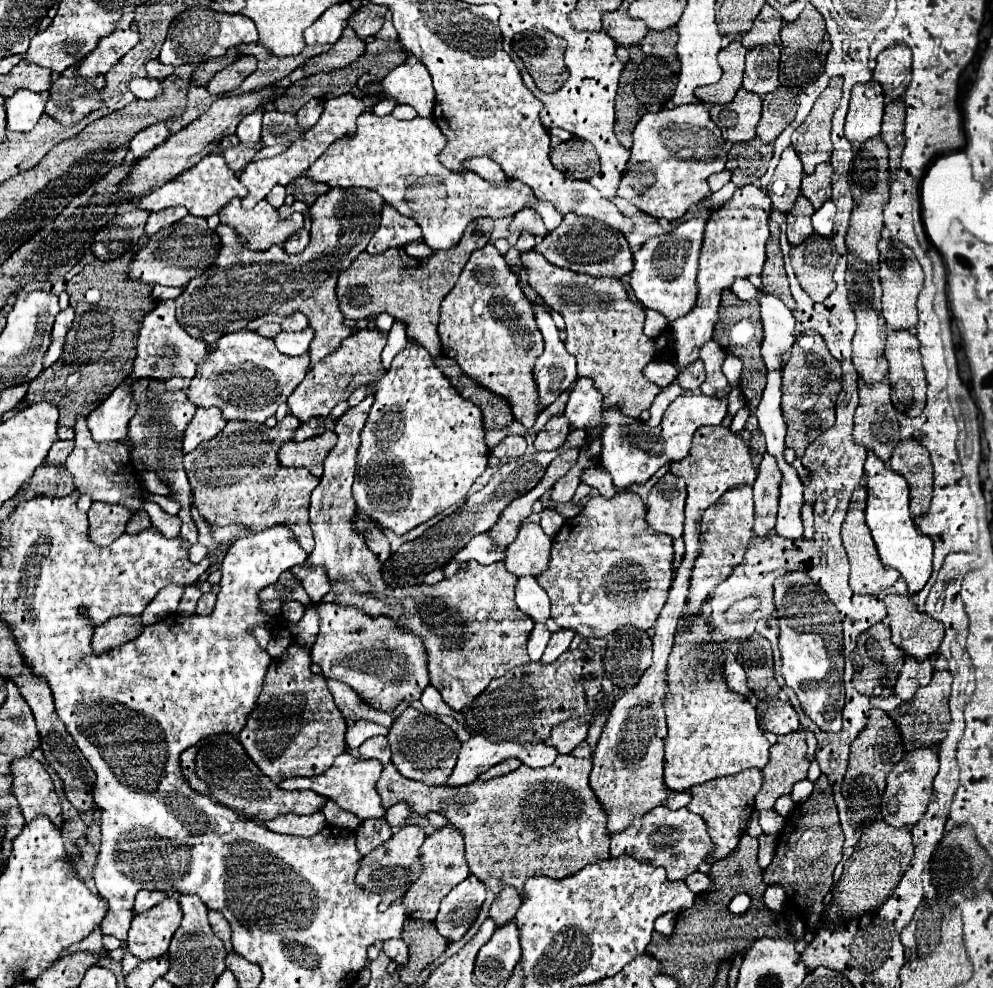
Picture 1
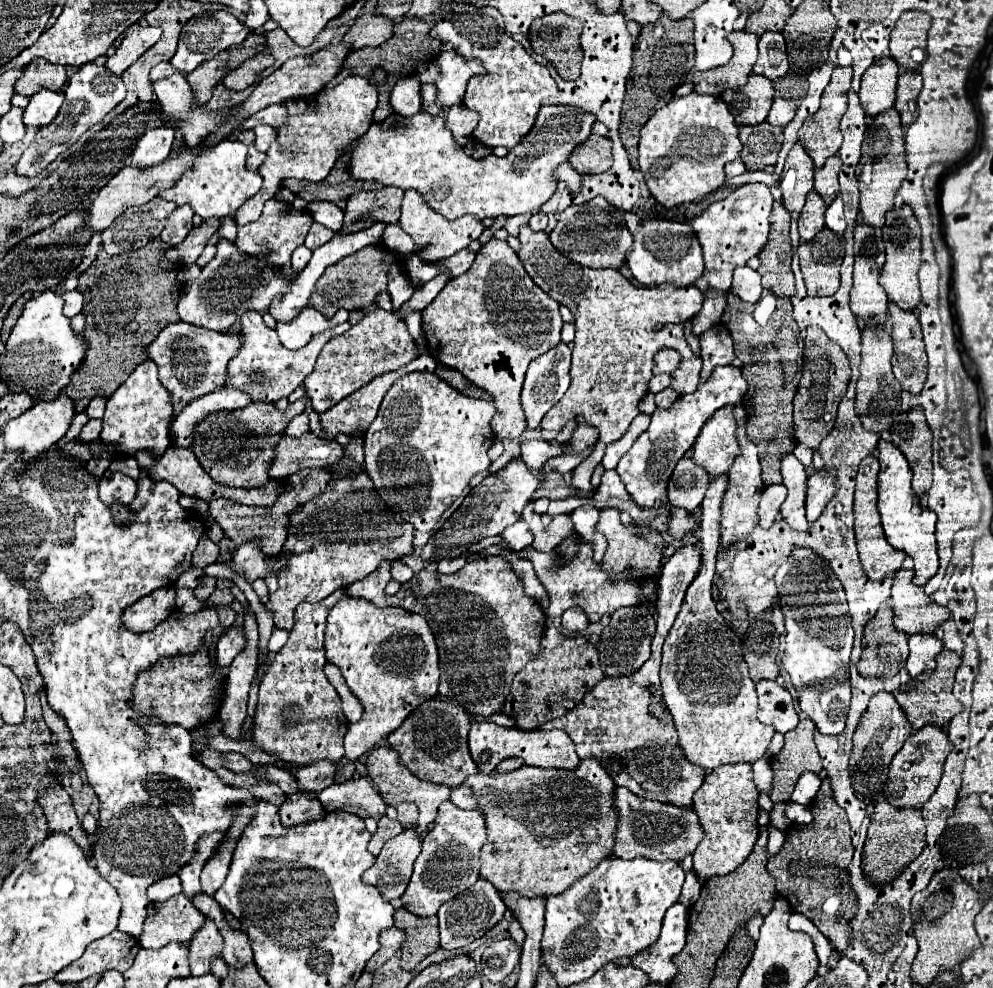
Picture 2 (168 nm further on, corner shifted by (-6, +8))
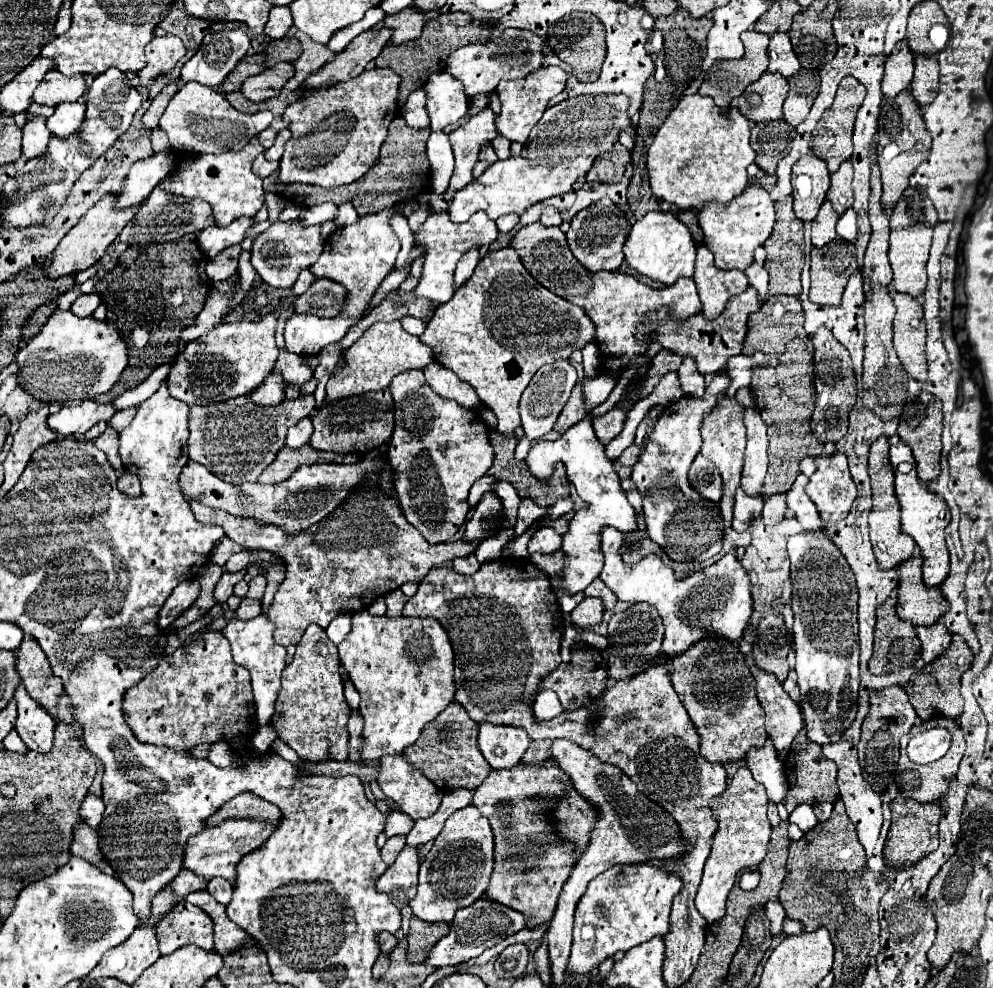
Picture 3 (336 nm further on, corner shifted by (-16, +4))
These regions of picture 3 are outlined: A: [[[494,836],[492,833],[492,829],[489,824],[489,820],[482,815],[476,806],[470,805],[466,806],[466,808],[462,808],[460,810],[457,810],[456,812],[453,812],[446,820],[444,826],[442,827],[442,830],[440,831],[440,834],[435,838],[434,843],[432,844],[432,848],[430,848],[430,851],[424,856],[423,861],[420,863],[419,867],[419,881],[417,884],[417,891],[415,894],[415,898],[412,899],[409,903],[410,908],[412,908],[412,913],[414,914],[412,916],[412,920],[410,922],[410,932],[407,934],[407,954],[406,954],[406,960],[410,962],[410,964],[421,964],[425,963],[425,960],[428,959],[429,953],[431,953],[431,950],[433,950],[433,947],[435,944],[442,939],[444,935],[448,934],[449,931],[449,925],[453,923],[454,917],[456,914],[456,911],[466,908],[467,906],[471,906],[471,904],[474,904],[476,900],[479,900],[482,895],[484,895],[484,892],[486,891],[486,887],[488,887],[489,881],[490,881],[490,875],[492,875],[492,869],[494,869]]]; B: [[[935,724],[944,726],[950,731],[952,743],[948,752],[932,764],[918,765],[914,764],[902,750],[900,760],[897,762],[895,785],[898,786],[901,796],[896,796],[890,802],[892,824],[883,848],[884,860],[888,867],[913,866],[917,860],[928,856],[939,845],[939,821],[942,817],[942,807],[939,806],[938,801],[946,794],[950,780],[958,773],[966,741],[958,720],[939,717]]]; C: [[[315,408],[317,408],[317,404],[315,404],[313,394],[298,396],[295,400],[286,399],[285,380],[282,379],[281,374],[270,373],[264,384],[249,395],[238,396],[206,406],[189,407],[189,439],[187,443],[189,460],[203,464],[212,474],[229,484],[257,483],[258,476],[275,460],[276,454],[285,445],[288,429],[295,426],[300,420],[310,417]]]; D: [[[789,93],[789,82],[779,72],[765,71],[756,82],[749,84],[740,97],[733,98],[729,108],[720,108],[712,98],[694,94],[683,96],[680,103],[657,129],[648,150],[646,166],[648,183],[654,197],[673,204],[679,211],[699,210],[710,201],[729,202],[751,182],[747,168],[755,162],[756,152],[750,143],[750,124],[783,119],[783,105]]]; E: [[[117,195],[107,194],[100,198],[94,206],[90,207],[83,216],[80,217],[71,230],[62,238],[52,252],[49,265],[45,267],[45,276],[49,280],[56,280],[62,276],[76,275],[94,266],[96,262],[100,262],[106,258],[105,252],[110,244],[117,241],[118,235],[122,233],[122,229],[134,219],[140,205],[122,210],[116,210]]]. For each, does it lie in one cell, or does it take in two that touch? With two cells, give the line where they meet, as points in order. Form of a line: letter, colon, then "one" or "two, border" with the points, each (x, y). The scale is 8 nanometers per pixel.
A: two, border (413, 915), (426, 921), (446, 921), (449, 924)
B: two, border (901, 795), (920, 802), (937, 802)
C: two, border (249, 395), (256, 403), (266, 406), (277, 404), (285, 399)
D: two, border (730, 106), (734, 107), (750, 123)
E: one

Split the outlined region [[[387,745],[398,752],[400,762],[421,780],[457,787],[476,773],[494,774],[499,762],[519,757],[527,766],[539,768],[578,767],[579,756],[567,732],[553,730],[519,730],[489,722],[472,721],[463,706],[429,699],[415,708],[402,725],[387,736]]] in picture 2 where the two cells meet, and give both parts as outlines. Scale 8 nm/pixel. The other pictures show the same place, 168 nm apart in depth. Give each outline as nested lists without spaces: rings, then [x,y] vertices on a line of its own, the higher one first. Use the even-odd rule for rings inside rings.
[[[429,699],[410,712],[402,725],[387,736],[386,743],[398,752],[400,762],[414,776],[433,784],[447,784],[456,788],[468,776],[478,773],[468,745],[472,724],[472,716],[465,712],[463,706]]]
[[[473,721],[468,733],[468,745],[478,773],[486,775],[494,774],[499,762],[512,757],[522,758],[527,766],[546,769],[572,769],[578,767],[579,762],[574,742],[567,732],[559,729],[519,730],[515,727]]]

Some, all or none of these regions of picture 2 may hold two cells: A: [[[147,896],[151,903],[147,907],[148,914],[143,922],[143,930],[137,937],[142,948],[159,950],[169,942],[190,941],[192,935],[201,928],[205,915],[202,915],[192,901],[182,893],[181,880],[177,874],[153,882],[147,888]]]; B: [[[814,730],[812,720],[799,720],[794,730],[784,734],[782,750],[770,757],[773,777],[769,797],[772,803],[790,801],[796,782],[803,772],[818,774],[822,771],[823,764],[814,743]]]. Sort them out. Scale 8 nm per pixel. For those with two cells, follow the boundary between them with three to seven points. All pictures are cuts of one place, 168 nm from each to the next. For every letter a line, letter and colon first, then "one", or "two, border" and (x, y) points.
A: two, border (181, 893), (172, 895), (163, 901), (151, 902)
B: one

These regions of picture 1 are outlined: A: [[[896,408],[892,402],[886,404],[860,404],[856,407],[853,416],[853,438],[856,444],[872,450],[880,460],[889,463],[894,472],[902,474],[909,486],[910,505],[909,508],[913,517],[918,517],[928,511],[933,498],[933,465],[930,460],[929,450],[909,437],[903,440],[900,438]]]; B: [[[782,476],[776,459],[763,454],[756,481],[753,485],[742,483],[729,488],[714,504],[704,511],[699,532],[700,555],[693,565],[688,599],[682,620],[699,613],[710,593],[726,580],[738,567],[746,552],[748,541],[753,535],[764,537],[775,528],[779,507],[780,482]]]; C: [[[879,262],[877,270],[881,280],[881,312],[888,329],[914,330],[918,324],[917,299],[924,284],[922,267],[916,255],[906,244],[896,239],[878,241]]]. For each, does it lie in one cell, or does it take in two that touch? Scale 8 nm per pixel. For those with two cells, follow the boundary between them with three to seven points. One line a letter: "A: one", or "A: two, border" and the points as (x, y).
A: two, border (902, 440), (892, 449), (888, 456), (889, 462)
B: two, border (753, 485), (754, 517), (752, 532), (754, 534)
C: one

